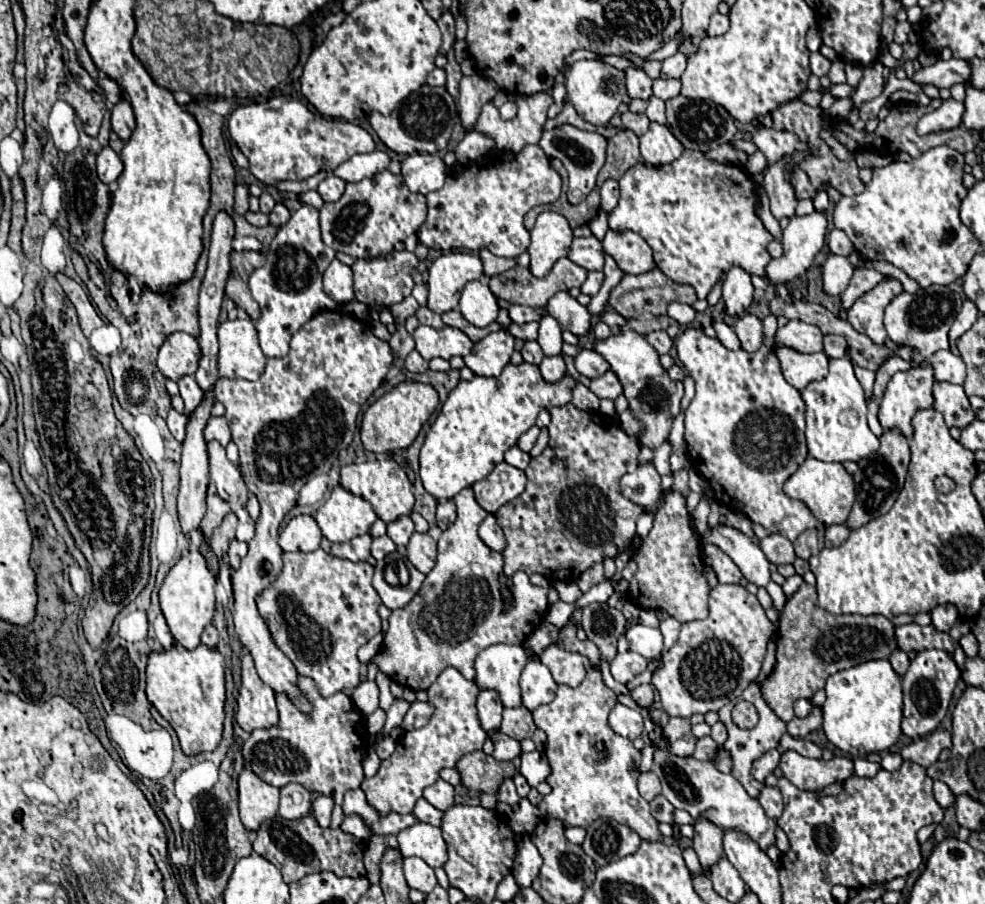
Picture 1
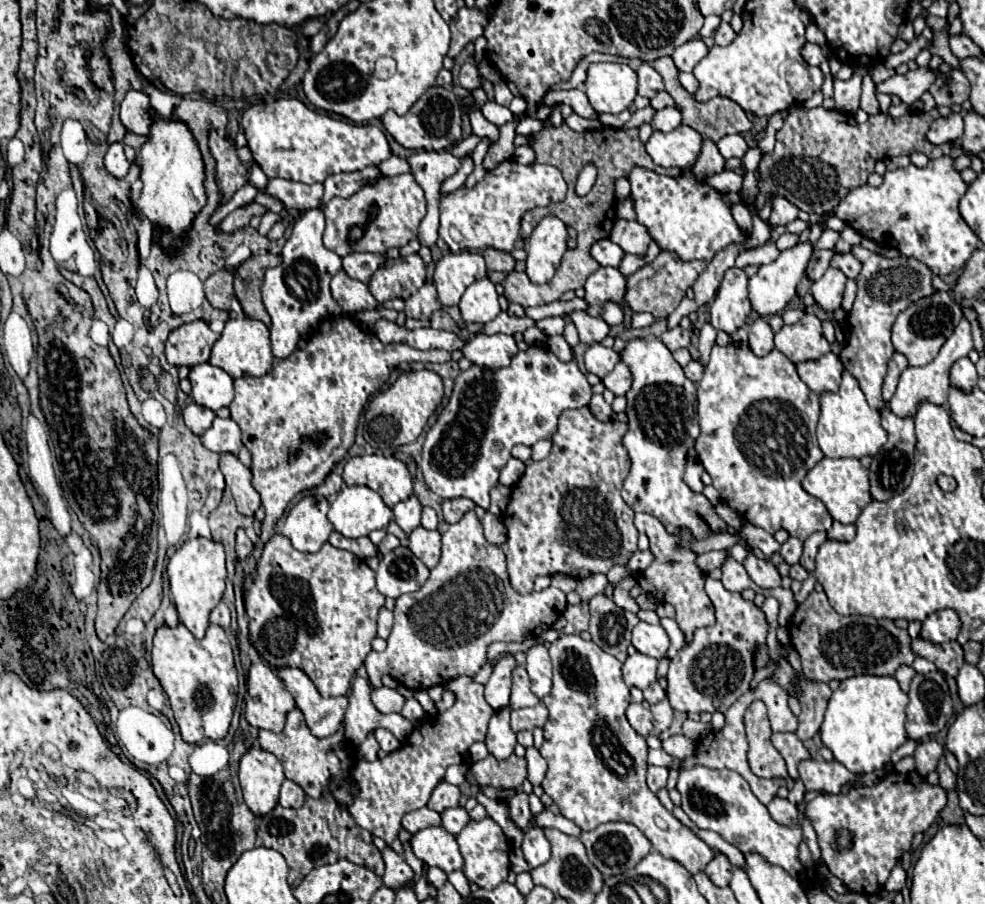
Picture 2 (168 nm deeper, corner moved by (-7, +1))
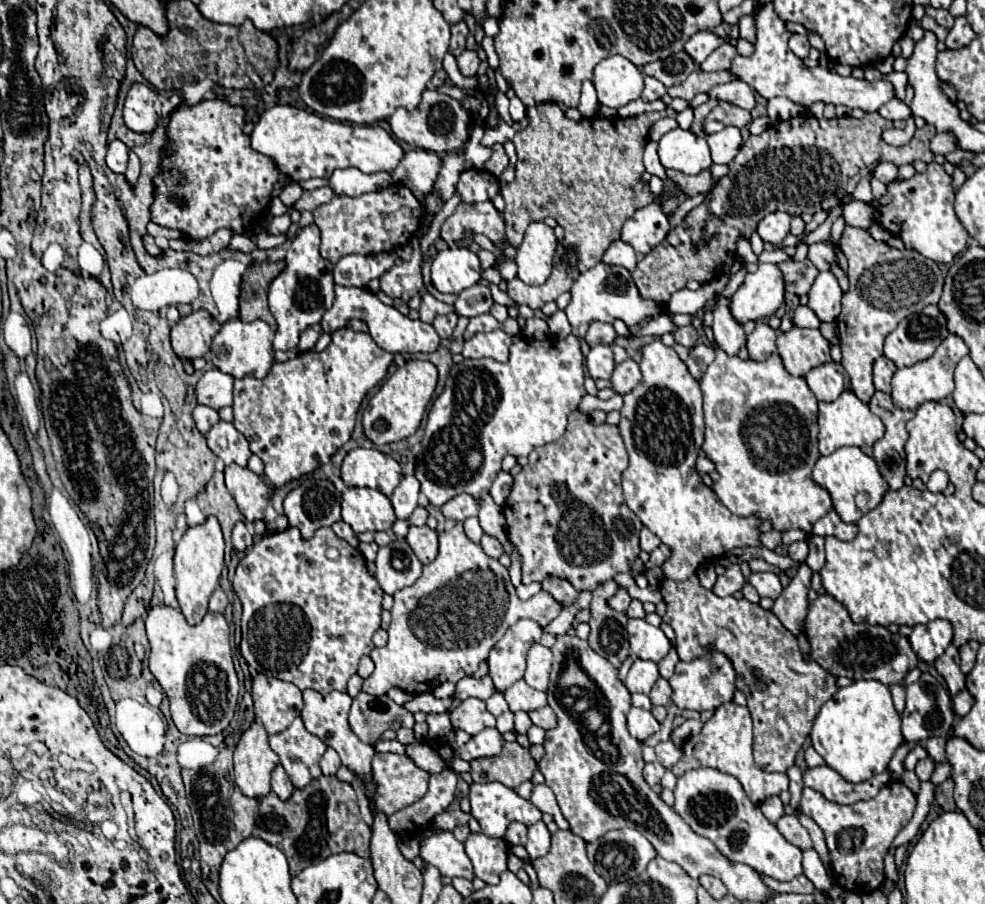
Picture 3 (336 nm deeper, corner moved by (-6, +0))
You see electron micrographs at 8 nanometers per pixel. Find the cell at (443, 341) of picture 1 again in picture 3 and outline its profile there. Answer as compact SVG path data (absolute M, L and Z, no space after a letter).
M335 286L335 302L333 308L323 316L321 326L327 334L345 328L351 318L359 318L367 322L369 334L375 340L375 344L387 352L399 352L399 354L417 354L417 352L435 352L441 344L439 334L431 324L425 324L421 320L409 320L407 316L399 314L393 306L385 306L371 290L367 288L345 288Z

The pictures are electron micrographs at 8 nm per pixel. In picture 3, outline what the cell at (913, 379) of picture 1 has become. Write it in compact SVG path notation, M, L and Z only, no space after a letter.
M949 334L929 360L923 360L909 368L897 370L893 376L893 382L891 382L891 386L893 386L891 398L893 398L895 406L899 406L901 410L917 410L923 402L931 402L931 400L939 402L939 400L951 396L951 392L955 388L953 386L953 370L965 354L969 354L969 348L963 342L963 338L959 338L957 334Z

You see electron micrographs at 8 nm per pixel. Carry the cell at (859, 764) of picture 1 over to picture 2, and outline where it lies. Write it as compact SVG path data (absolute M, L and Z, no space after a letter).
M694 767L694 769L680 769L680 779L676 789L682 795L682 809L690 817L690 821L698 829L710 829L718 833L724 841L738 847L744 855L758 853L770 865L782 867L788 875L800 877L804 867L798 859L798 845L802 843L802 823L808 799L817 797L820 792L806 792L803 799L797 803L798 825L784 827L776 823L768 809L754 797L748 783L730 769L710 769L710 767Z

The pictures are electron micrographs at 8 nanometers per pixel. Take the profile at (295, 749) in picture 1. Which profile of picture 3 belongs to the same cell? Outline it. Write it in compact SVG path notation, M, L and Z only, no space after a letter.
M295 718L283 732L269 736L269 746L279 756L281 766L295 788L303 788L321 776L319 760L323 758L327 744L309 734L301 718Z

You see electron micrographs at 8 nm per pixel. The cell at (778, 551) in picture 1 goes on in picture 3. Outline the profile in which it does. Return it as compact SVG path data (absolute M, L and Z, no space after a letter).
M805 540L793 542L793 544L789 546L789 558L795 560L795 562L805 562L807 552L809 552L809 550L807 550L807 542L805 542Z

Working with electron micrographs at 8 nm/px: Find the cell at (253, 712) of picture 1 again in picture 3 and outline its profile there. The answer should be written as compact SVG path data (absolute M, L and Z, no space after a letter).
M257 674L253 678L251 696L255 704L255 718L265 726L269 734L285 730L303 708L301 690L279 678Z

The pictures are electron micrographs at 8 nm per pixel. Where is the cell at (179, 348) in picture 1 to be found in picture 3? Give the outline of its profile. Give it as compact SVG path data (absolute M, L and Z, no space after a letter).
M195 310L189 316L181 318L171 330L171 346L173 352L181 360L203 358L209 348L213 336L219 332L217 320L207 310Z

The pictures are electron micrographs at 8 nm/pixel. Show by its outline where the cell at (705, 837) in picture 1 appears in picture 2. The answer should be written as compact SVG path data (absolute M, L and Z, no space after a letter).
M720 853L720 857L716 857L712 861L712 865L708 865L708 869L704 869L704 873L708 875L708 879L716 887L728 887L730 885L730 879L732 879L732 865L726 859L726 855Z

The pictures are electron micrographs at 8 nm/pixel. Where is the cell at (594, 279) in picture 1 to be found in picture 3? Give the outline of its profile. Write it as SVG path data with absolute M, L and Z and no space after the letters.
M599 262L591 270L583 272L575 280L575 284L571 288L571 302L565 308L565 314L571 322L573 334L577 338L585 336L589 322L593 322L593 320L613 322L613 320L621 318L627 326L633 326L633 324L639 324L639 322L643 322L643 320L647 320L647 318L651 318L653 314L659 314L659 312L661 312L661 306L657 302L643 300L639 296L639 290L635 288L633 278L625 268L609 266L609 264L603 264L603 262Z

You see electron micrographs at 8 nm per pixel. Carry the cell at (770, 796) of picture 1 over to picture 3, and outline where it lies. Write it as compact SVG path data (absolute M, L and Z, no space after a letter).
M785 814L785 816L781 816L779 822L777 822L777 828L779 828L779 832L781 832L791 844L799 846L801 850L811 848L809 832L801 826L801 822L799 822L799 818L797 818L795 814L791 814L791 816Z

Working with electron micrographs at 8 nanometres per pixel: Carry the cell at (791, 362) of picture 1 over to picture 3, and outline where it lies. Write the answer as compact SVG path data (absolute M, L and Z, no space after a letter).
M827 362L823 366L815 366L805 374L805 380L817 400L823 402L833 402L841 396L843 390L849 388L849 378L847 372L843 370L841 364L837 362Z

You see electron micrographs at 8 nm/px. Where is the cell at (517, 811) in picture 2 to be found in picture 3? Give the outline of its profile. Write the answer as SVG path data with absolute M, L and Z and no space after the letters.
M511 822L511 826L507 828L507 834L505 834L505 842L507 844L525 844L527 842L527 826L523 826L521 822Z

